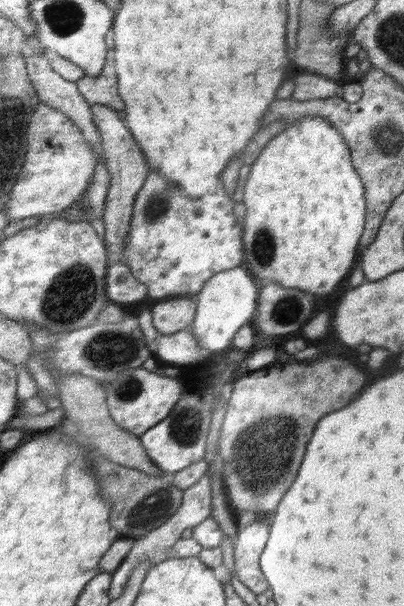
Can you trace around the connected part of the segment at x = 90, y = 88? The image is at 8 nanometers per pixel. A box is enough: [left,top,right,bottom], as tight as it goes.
[77,50,125,114]

